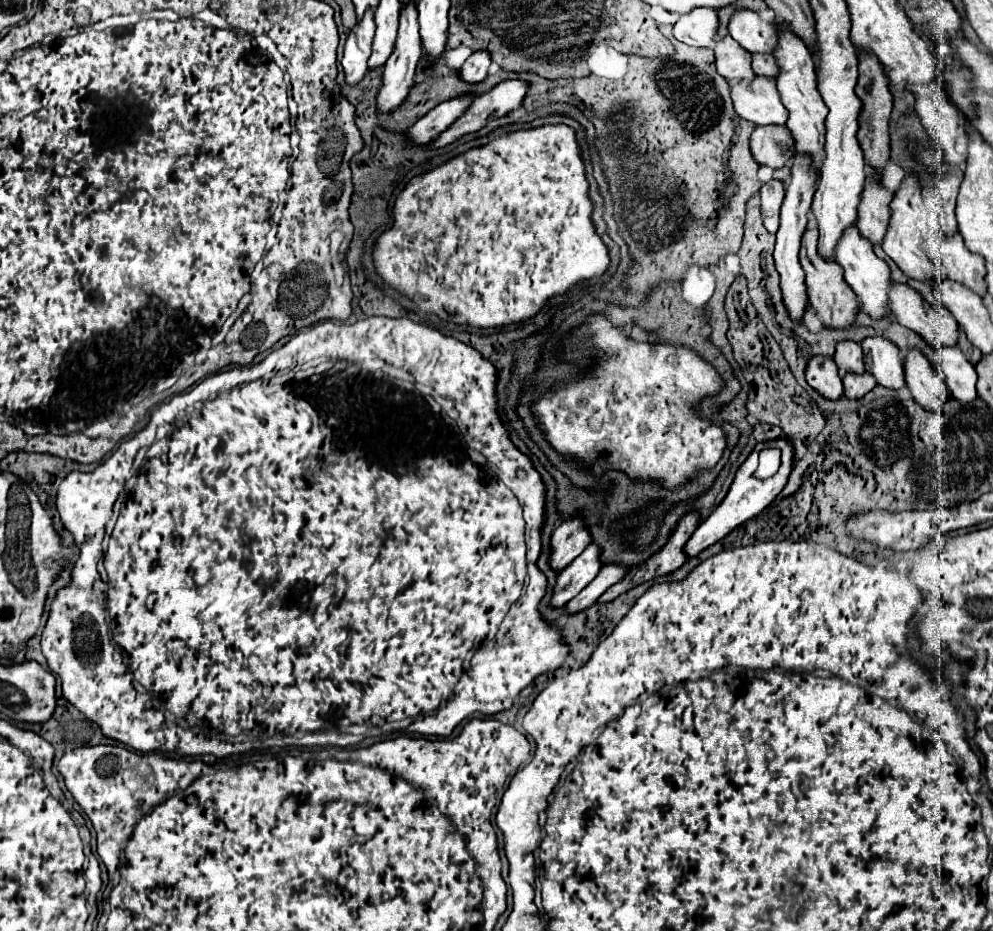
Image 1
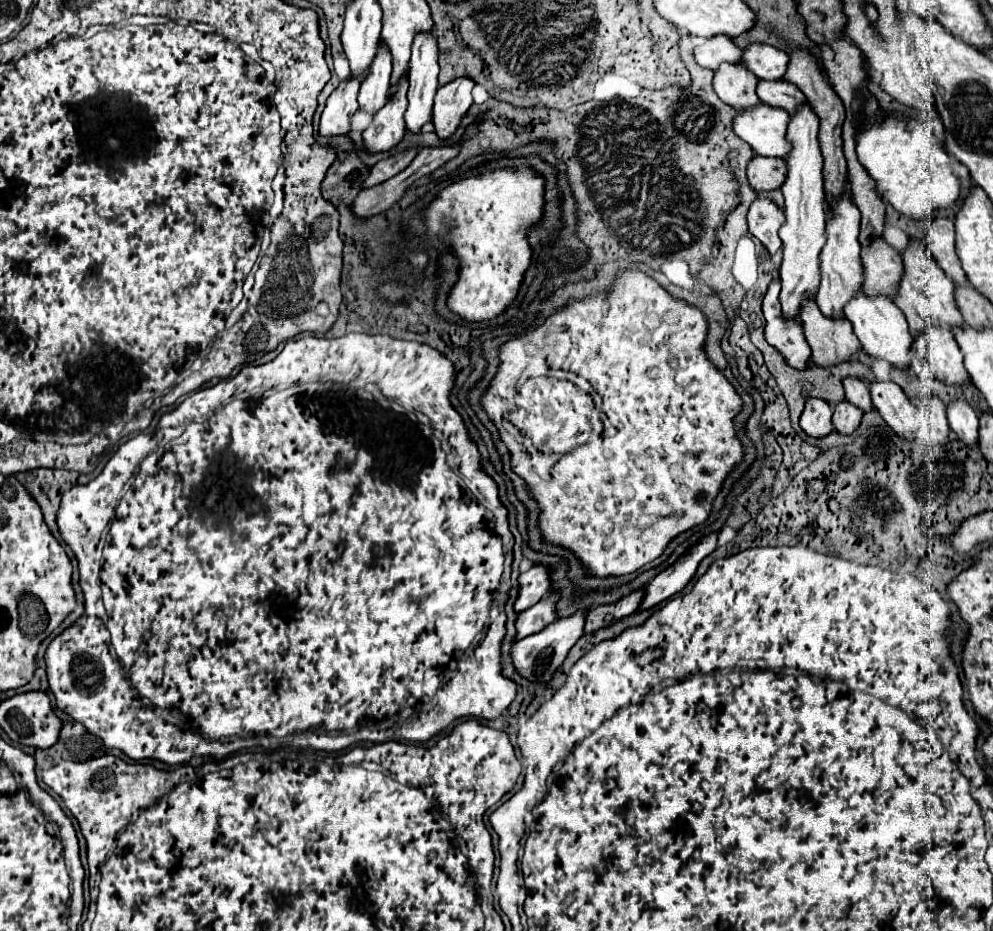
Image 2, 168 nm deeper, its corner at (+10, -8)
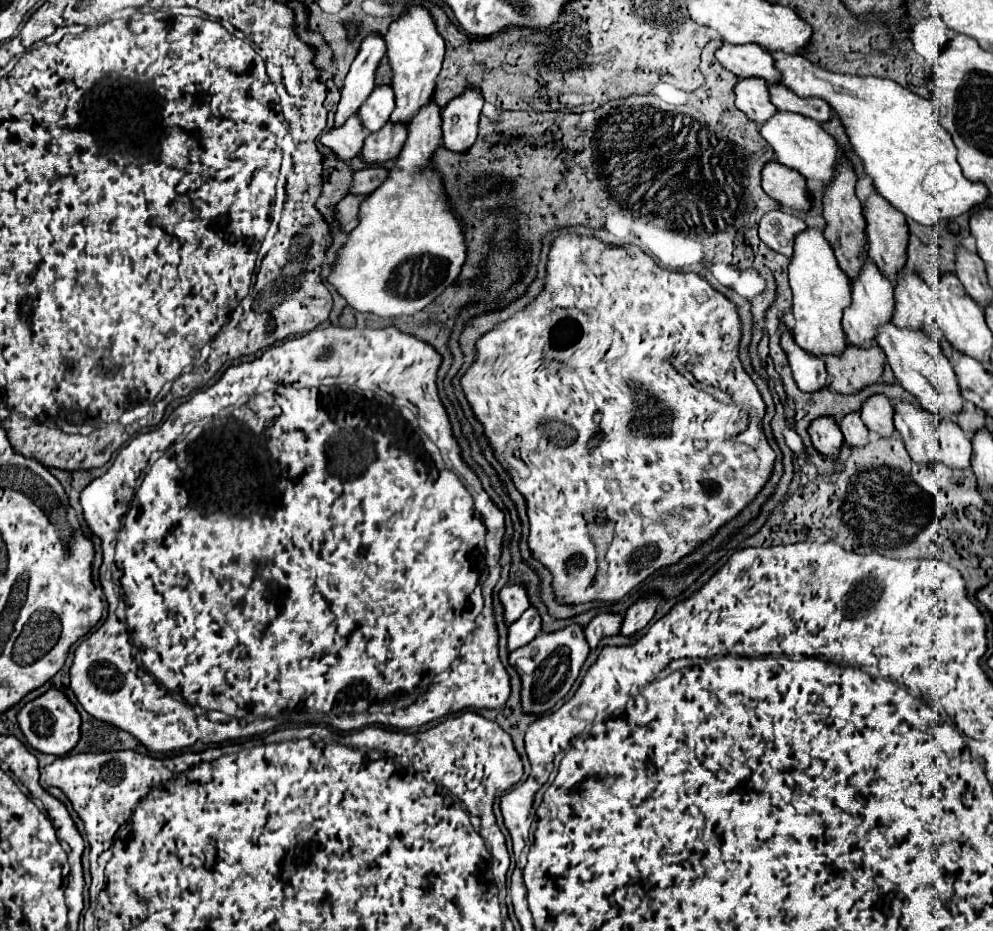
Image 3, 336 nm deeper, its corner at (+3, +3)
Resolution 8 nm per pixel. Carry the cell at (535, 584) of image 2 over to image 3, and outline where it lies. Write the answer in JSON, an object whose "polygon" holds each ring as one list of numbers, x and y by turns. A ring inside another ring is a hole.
{"polygon":[[523,582,507,584,499,592,499,598,501,598,503,608,505,608,505,622,507,624,515,622,529,608,529,594,527,594,527,588]]}

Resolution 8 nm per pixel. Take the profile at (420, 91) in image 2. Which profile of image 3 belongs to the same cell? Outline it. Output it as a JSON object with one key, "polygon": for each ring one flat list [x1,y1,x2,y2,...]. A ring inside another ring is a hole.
{"polygon":[[431,98,409,122,409,138,399,154,397,166,391,168,389,178,365,198,361,204,359,226,351,232,349,242,337,252,337,260,329,280,337,292,359,312,377,316,403,316,415,314,433,302,461,272,465,262,465,238,461,220,455,218,443,198,439,174,433,174,427,164,435,148,441,144,441,108]]}

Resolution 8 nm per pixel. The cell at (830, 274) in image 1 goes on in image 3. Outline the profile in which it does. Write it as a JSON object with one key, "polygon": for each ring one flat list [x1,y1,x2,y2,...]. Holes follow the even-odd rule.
{"polygon":[[847,344,841,354,827,354,825,364,827,386,841,394,853,394,881,378,885,354,879,346]]}

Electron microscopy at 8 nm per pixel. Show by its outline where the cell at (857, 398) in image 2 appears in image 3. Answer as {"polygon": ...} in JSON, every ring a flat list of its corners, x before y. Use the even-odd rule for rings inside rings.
{"polygon":[[873,394,863,402,861,420,879,436,893,434,893,406,885,394]]}

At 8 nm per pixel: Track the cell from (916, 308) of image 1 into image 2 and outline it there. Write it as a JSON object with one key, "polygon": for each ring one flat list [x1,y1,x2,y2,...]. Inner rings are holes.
{"polygon":[[930,327,914,339,914,359,924,359,930,373,944,385,964,387,970,375,962,363,962,351,946,327]]}

